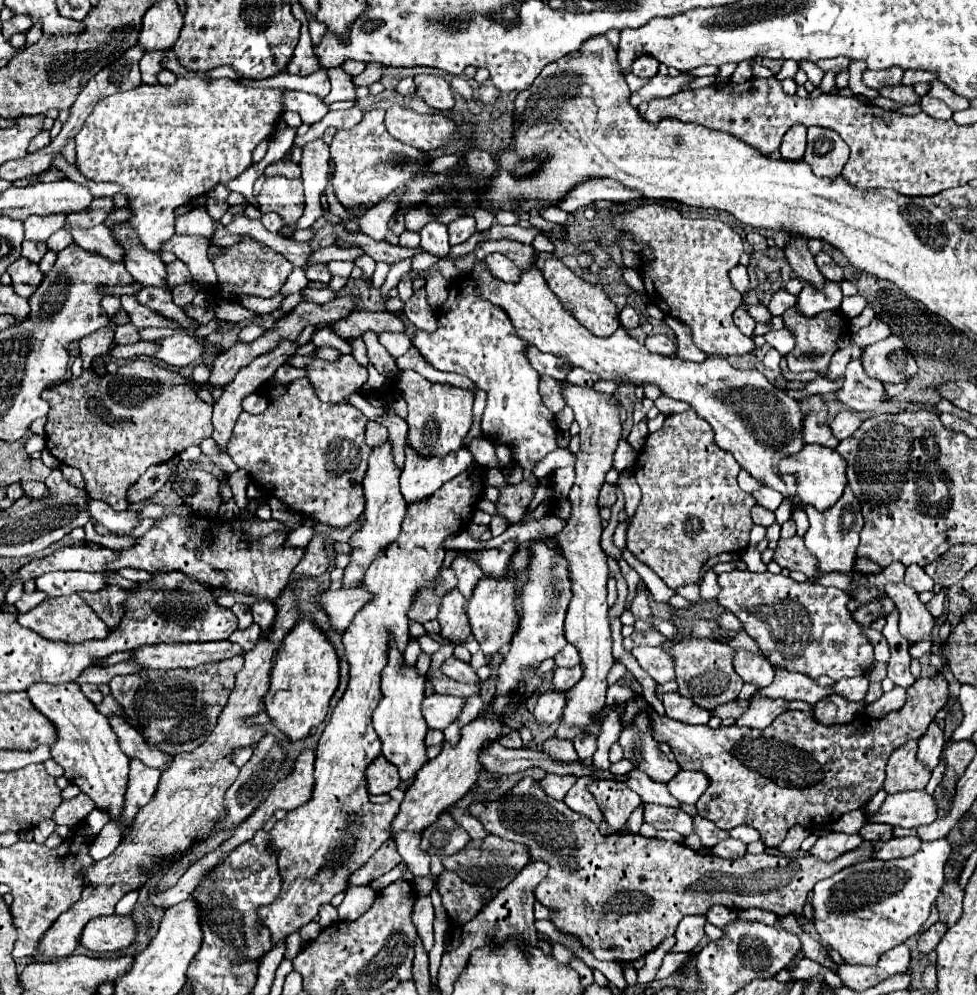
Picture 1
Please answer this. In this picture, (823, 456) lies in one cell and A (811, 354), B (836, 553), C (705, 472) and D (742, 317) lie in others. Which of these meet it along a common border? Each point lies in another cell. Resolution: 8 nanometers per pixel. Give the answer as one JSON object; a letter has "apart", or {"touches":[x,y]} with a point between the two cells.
{"A":"apart","B":{"touches":[829,506]},"C":"apart","D":"apart"}

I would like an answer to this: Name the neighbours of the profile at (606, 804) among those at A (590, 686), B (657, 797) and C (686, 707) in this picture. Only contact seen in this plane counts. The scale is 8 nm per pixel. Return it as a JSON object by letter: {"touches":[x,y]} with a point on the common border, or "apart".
{"A":"apart","B":{"touches":[634,792]},"C":"apart"}

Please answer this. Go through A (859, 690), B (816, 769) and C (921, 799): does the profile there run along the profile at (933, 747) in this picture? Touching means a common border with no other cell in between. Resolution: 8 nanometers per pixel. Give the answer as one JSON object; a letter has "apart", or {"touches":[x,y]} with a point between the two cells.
{"A":"apart","B":{"touches":[926,729]},"C":"apart"}

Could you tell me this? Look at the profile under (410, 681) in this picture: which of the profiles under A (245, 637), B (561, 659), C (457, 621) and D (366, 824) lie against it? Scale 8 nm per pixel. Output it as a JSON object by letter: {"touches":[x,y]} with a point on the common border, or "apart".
{"A":"apart","B":"apart","C":"apart","D":{"touches":[380,688]}}

